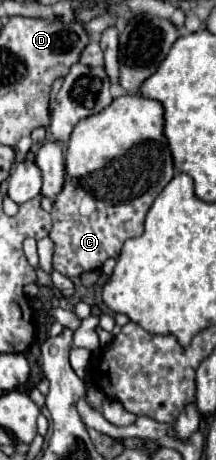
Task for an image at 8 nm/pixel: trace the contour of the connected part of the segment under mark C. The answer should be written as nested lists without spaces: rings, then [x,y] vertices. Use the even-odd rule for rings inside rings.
[[[126,94],[116,98],[102,112],[84,118],[76,124],[66,154],[66,184],[58,194],[52,208],[50,238],[56,244],[54,270],[64,276],[80,276],[84,272],[100,270],[104,260],[118,258],[122,244],[128,238],[136,238],[144,230],[144,216],[150,210],[154,198],[174,178],[174,160],[164,136],[164,106],[158,100],[150,100],[138,94]],[[94,194],[96,208],[86,216],[80,212],[82,198]]]

